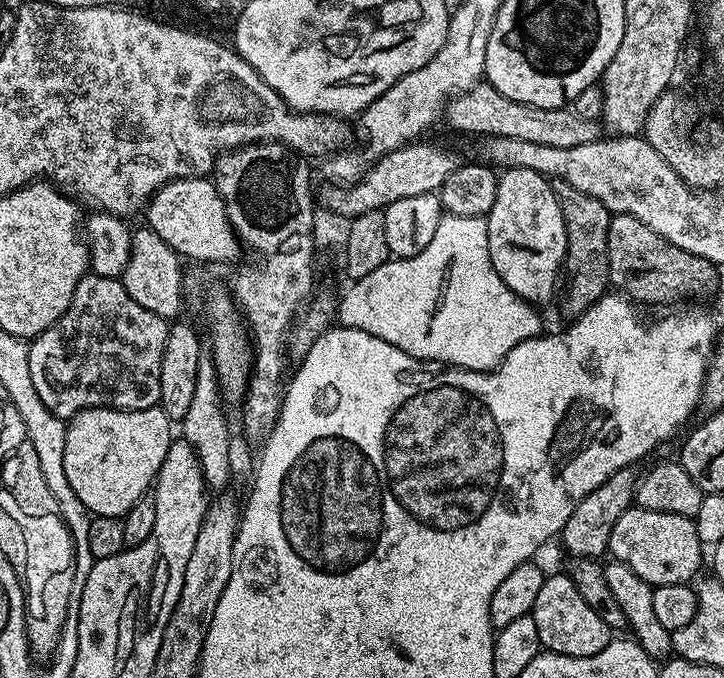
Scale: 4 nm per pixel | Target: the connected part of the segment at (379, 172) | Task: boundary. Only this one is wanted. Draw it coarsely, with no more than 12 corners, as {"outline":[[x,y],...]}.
{"outline":[[409,142],[352,184],[325,183],[319,207],[351,218],[439,193],[458,157]]}

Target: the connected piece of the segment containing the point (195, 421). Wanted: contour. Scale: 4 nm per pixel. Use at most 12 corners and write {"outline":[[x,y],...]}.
{"outline":[[201,359],[182,421],[209,489],[233,479],[226,405]]}

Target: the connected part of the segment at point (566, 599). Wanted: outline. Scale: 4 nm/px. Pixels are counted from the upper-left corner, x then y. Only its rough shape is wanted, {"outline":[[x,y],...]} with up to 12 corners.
{"outline":[[545,575],[531,613],[541,649],[574,658],[610,629],[571,575]]}

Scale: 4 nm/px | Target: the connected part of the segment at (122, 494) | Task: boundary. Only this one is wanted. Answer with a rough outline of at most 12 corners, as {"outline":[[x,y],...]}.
{"outline":[[160,407],[87,408],[64,469],[92,516],[124,517],[174,439]]}

